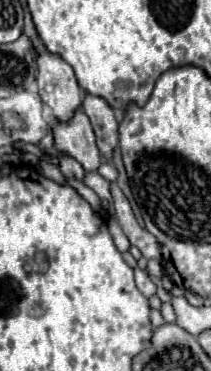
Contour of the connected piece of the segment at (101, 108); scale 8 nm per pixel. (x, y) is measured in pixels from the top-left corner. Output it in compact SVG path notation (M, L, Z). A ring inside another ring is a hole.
M86 93L84 101L82 101L82 111L92 121L100 153L106 159L110 159L112 149L118 145L118 121L116 121L114 109L108 105L108 101L104 97Z

